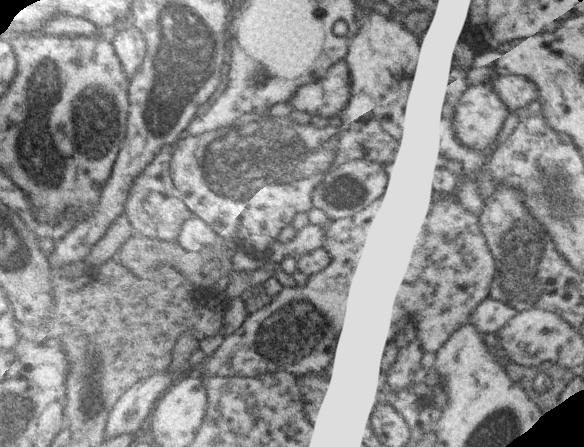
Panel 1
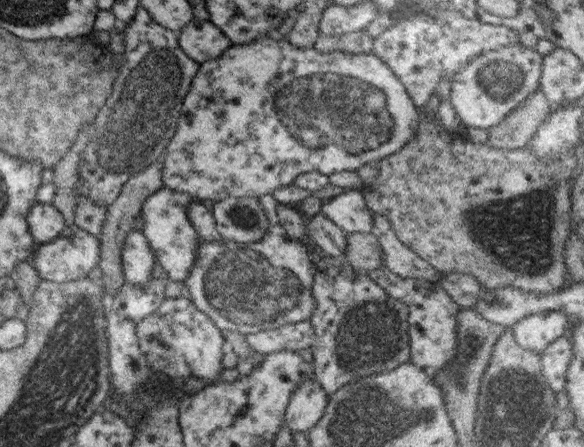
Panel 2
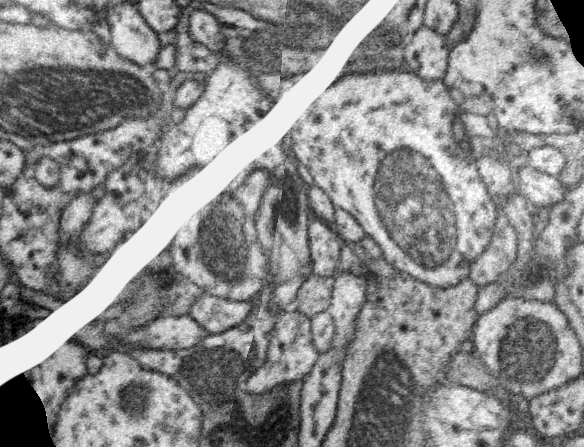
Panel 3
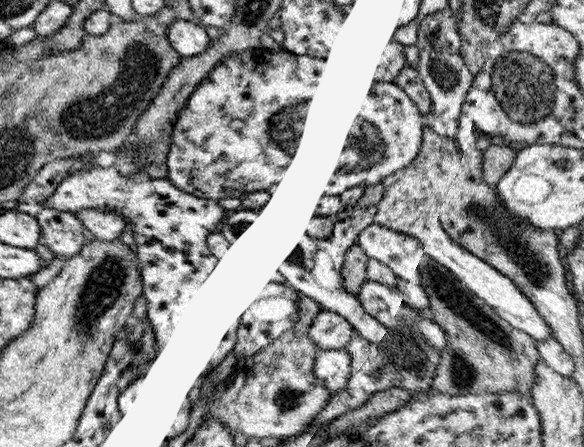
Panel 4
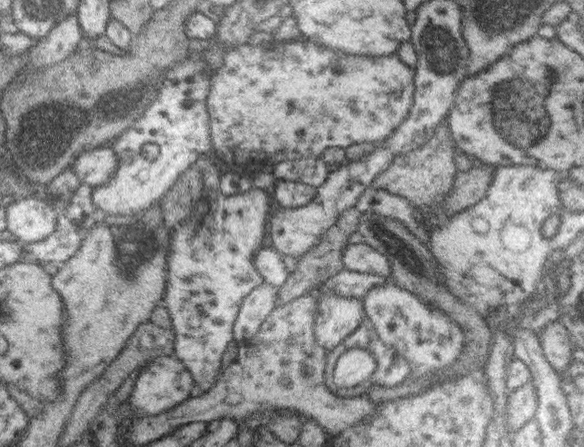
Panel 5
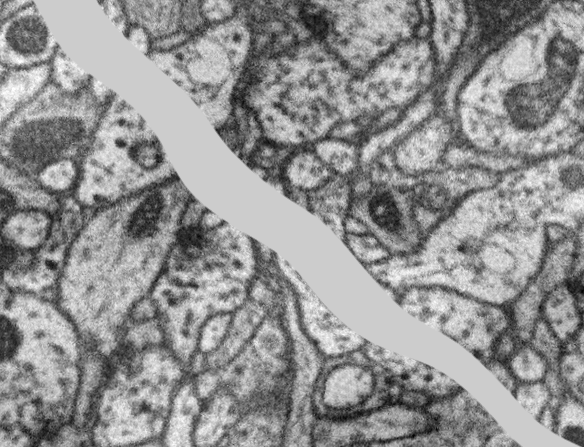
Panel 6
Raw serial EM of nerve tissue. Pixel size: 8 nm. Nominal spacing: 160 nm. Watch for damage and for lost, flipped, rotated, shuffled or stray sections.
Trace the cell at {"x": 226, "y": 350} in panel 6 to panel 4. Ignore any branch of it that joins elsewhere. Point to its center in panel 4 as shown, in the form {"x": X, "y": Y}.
{"x": 354, "y": 275}

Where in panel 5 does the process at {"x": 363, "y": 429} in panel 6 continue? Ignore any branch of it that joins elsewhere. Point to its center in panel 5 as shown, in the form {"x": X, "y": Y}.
{"x": 278, "y": 368}

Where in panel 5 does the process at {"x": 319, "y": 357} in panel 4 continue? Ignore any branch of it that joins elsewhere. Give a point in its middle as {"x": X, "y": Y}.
{"x": 333, "y": 319}

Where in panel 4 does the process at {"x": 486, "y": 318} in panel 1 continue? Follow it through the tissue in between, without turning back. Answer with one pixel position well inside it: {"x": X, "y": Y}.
{"x": 186, "y": 39}

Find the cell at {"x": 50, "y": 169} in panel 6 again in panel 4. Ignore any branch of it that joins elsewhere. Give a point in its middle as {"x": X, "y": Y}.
{"x": 169, "y": 222}

